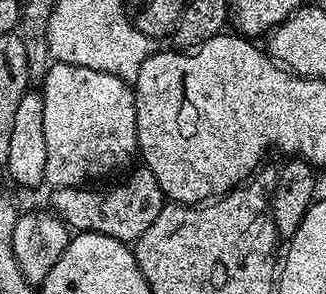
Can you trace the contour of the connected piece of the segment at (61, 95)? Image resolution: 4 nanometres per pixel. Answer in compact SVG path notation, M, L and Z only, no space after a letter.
M53 63L45 76L42 85L42 130L46 130L46 174L45 181L52 188L79 188L89 182L96 182L99 176L108 176L115 168L128 164L137 155L136 146L136 97L133 89L125 81L119 80L114 74L106 74L102 70L90 70L86 66Z

